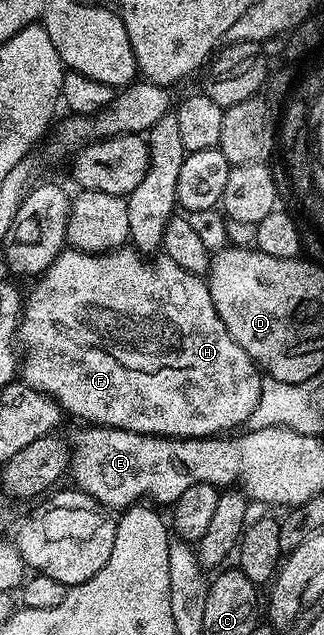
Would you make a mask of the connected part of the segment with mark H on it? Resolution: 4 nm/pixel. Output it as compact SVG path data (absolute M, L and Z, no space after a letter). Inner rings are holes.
M122 246L113 248L109 252L76 252L74 250L63 250L56 257L47 269L34 281L35 284L31 288L31 293L26 293L25 299L21 304L21 315L19 324L25 324L23 316L29 316L29 320L41 320L41 314L45 314L47 318L61 322L65 326L69 326L73 332L77 332L77 336L89 344L101 346L111 350L119 360L123 362L133 362L135 358L135 366L139 364L141 370L155 370L155 414L151 414L149 418L141 418L141 420L125 420L119 422L119 428L126 432L136 432L142 436L161 436L164 438L215 438L220 434L230 433L238 424L246 425L250 421L253 410L257 406L257 398L261 398L261 382L264 377L261 375L260 369L254 360L249 358L249 354L245 354L245 350L241 350L241 346L237 346L233 342L233 338L225 330L225 326L221 322L221 318L217 314L213 306L213 300L207 290L207 285L200 275L195 275L181 266L171 261L167 256L160 255L159 260L155 260L152 264L146 264L144 257L136 252L134 247Z

